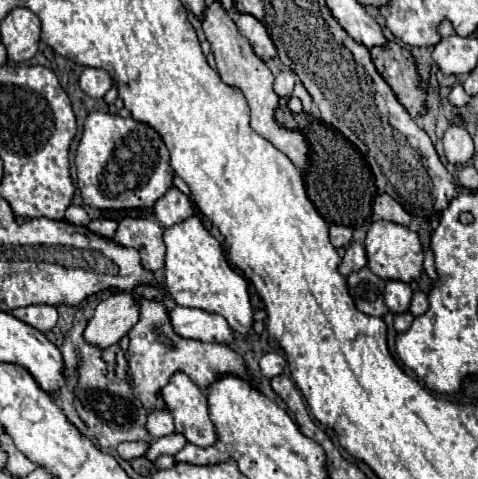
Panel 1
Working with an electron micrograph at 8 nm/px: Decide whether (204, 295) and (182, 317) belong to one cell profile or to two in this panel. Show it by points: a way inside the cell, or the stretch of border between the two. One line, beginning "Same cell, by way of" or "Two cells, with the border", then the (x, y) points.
Two cells, with the border (172, 304), (186, 308), (199, 308), (206, 310), (206, 312), (220, 314), (220, 316), (226, 318), (229, 327), (235, 333)

